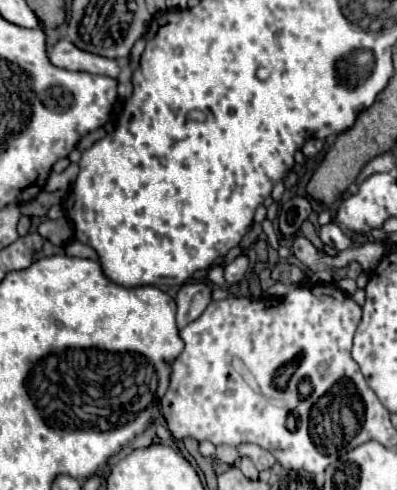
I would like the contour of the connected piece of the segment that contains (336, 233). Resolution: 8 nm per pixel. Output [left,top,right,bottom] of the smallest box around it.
[320,223,354,249]

